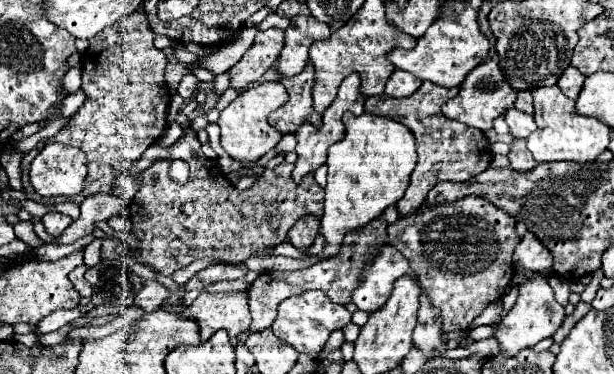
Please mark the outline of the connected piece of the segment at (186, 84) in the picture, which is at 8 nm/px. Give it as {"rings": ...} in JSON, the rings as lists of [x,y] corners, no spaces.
{"rings":[[[185,75],[185,77],[181,79],[177,91],[179,91],[179,95],[181,95],[183,99],[191,97],[191,95],[197,91],[197,77],[195,77],[195,75]]]}

